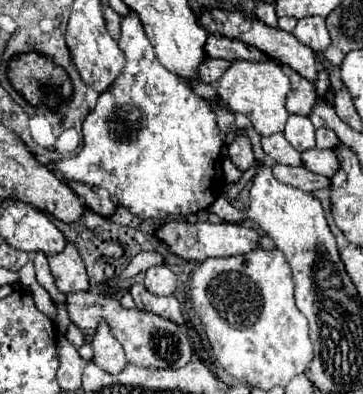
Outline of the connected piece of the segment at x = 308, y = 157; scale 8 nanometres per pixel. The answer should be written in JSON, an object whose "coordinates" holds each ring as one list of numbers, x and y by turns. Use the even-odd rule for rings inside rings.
{"coordinates":[[311,148,311,150,305,150,301,154,301,160,303,160,303,166,315,174,323,174,327,178,331,178,337,168,339,168,339,162,333,154,333,150,319,150,319,148]]}

